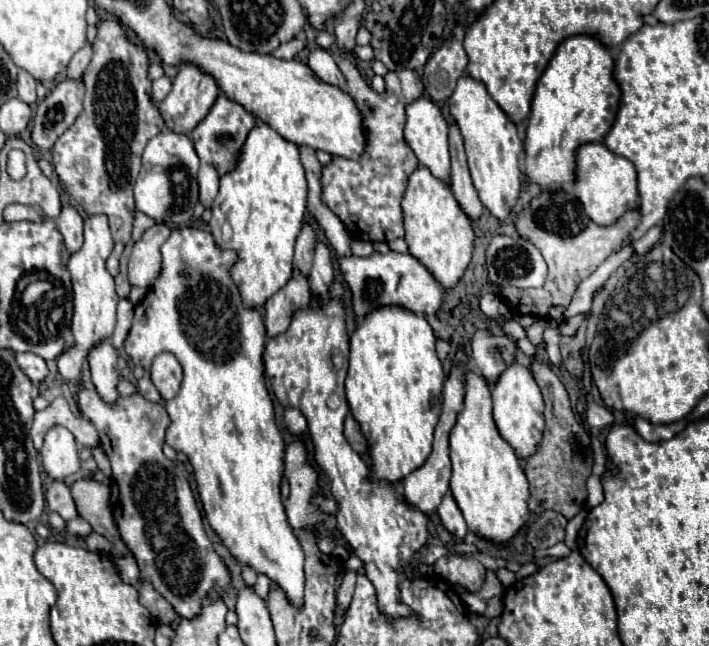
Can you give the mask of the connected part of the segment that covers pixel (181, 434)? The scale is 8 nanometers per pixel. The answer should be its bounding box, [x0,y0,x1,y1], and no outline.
[124,228,304,610]

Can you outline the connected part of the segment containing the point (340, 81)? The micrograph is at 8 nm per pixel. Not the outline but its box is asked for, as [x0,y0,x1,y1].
[308,48,346,88]

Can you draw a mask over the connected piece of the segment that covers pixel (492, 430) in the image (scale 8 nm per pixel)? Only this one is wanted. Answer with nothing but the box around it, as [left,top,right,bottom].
[450,372,530,544]

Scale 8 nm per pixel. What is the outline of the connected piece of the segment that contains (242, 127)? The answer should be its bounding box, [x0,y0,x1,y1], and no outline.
[192,94,256,208]

